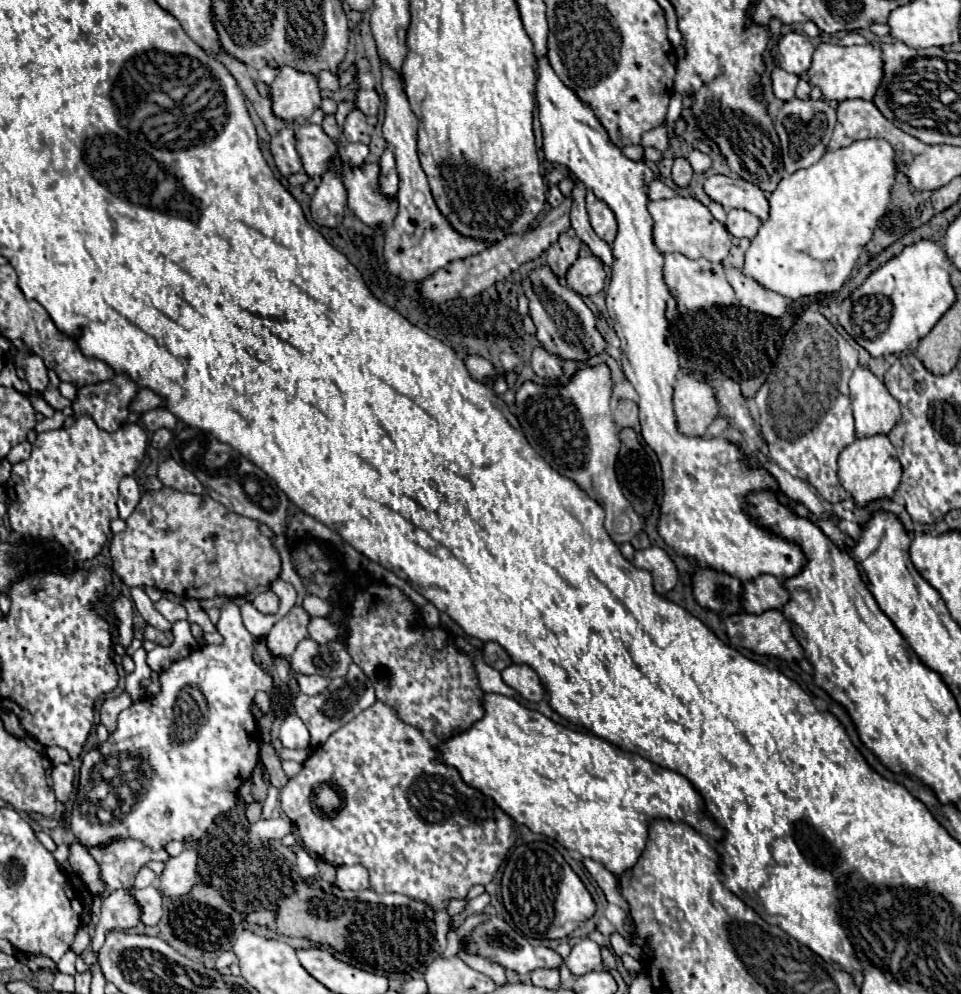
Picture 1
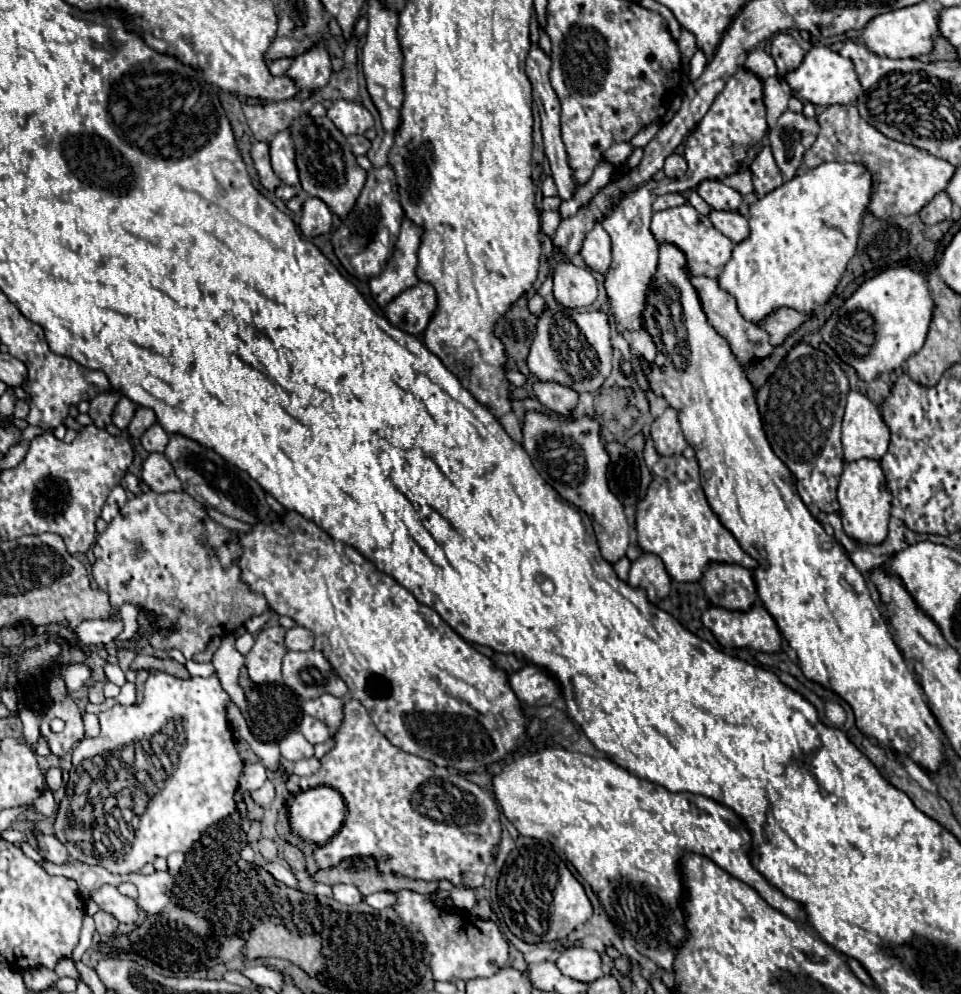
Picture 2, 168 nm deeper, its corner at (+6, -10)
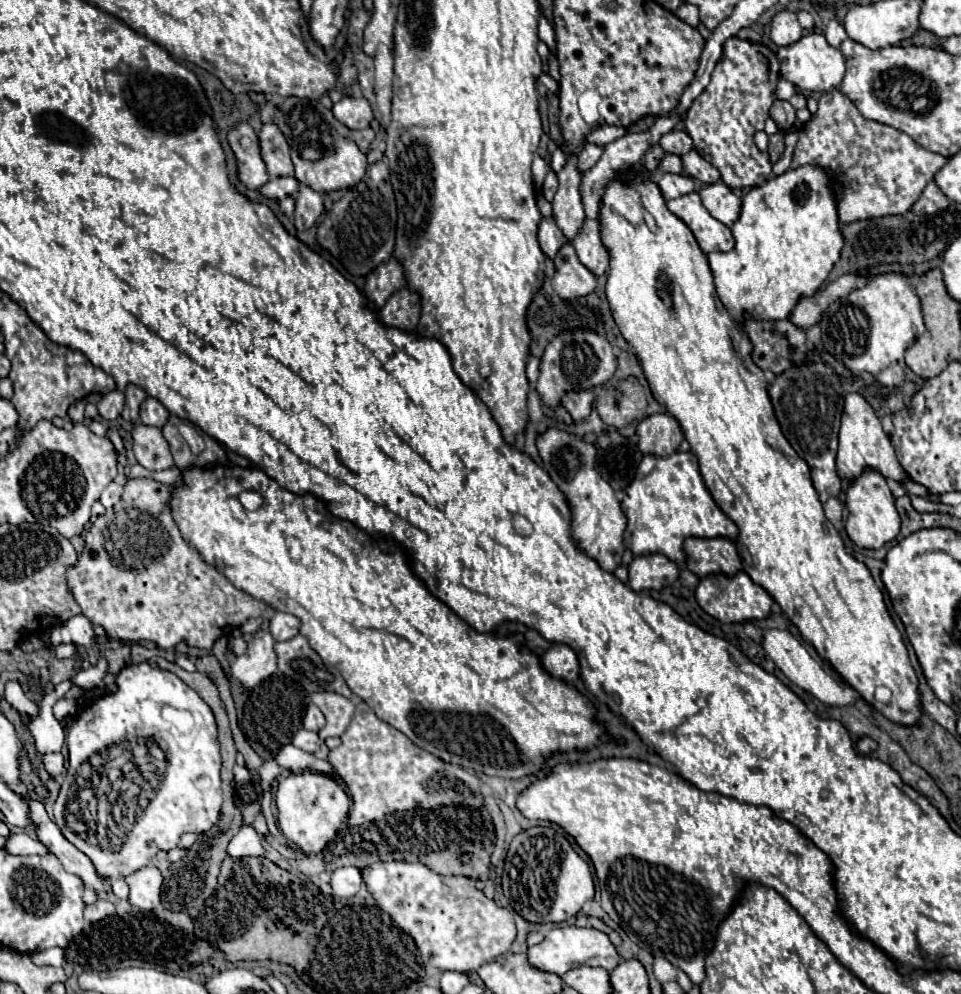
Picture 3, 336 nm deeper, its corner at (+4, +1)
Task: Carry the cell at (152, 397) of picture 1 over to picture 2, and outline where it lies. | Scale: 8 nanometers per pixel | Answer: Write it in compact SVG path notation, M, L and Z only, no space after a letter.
M122 396L114 408L114 414L112 414L112 424L116 424L120 430L126 428L126 424L132 420L134 416L134 408L136 404L132 400L128 400L126 396Z

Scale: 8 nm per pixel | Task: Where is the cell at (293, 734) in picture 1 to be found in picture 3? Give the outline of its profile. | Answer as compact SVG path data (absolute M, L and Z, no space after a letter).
M298 729L292 737L292 745L306 751L306 753L314 753L322 745L322 741L320 741L318 733L308 731L308 729Z

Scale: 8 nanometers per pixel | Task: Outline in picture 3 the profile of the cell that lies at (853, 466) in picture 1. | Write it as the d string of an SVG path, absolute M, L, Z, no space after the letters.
M866 467L860 477L852 479L848 483L846 507L848 507L846 533L858 547L878 549L884 543L892 541L900 531L900 517L898 517L898 511L894 507L894 495L890 493L886 479L876 469Z

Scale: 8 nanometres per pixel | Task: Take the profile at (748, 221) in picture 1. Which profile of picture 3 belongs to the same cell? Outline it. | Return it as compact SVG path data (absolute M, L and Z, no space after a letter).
M718 181L714 185L708 185L708 187L702 187L702 191L698 191L698 193L702 197L704 207L720 223L724 223L726 227L732 227L738 221L740 209L742 209L742 201L722 181Z

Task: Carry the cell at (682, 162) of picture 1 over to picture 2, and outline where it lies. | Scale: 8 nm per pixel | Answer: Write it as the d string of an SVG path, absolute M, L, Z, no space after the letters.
M670 154L664 162L664 172L668 178L680 178L686 172L686 160L680 154Z

